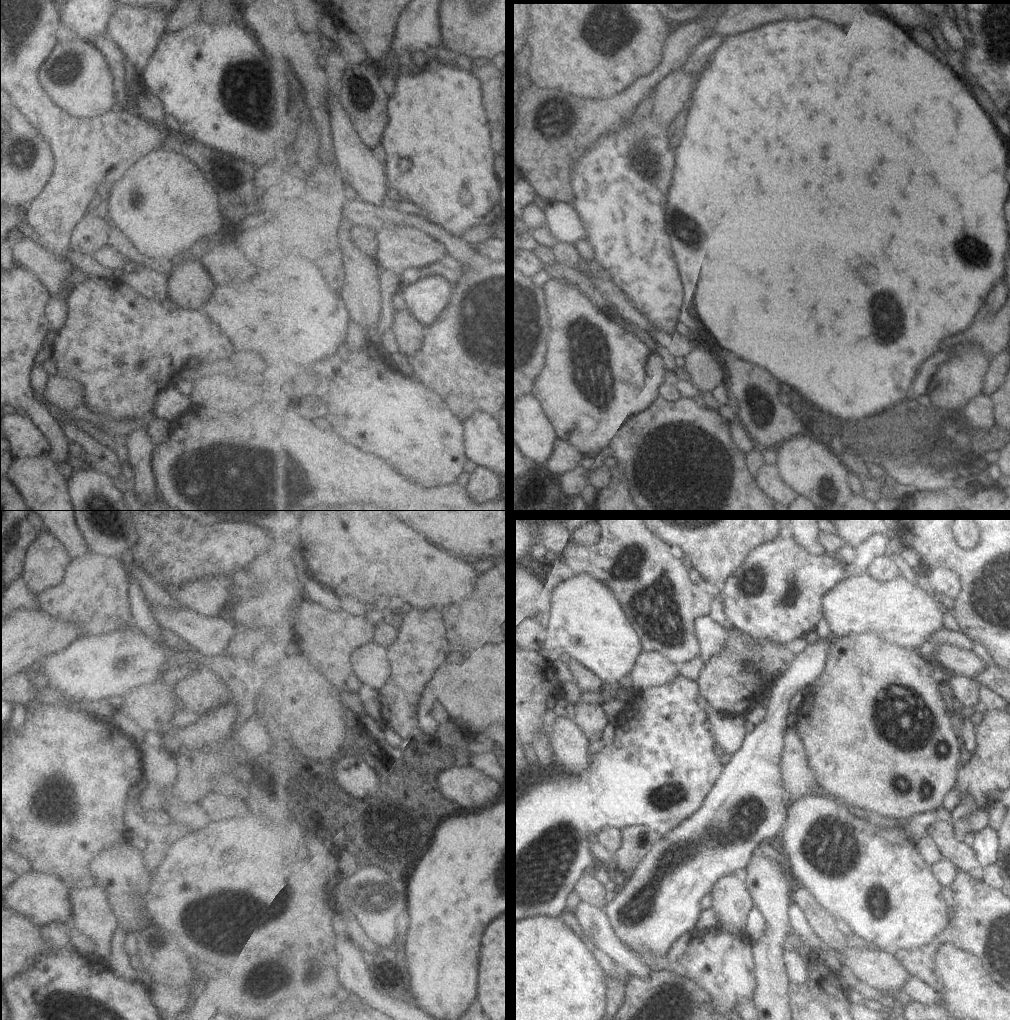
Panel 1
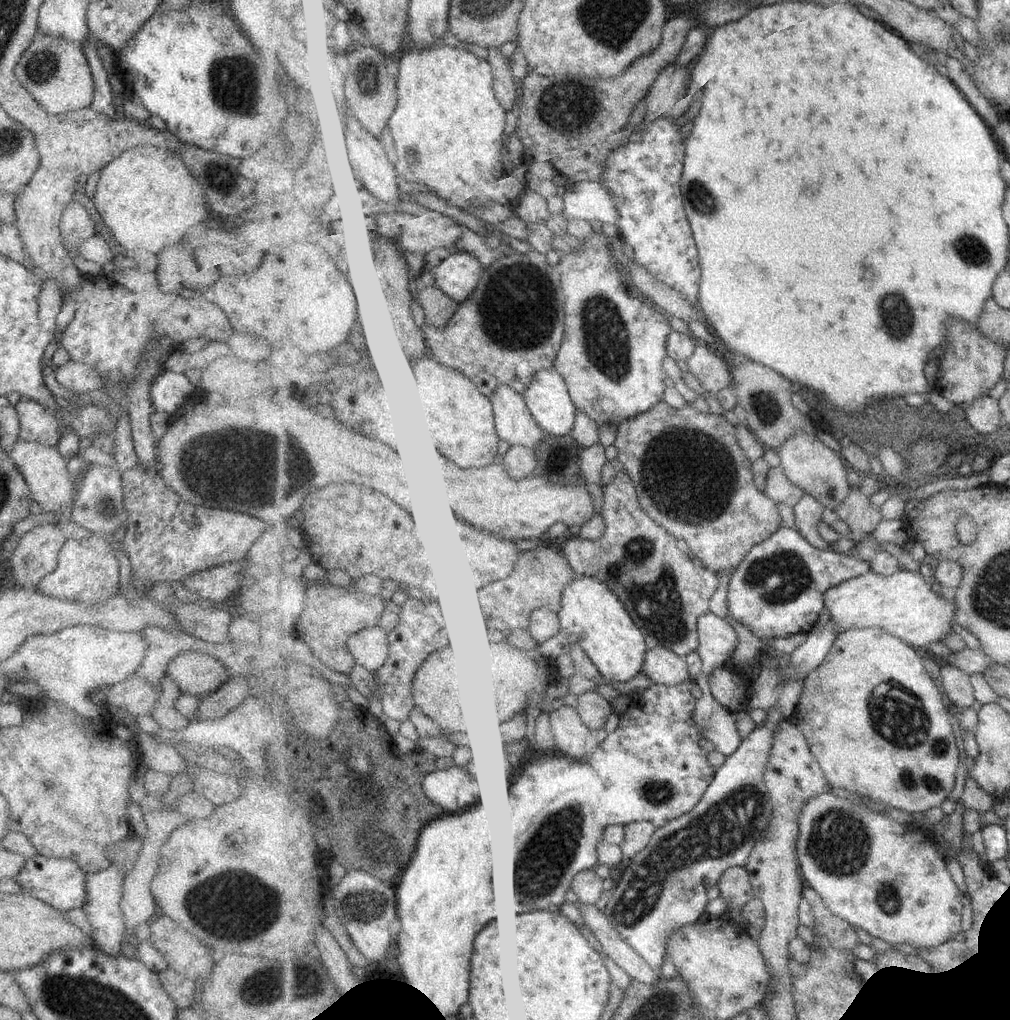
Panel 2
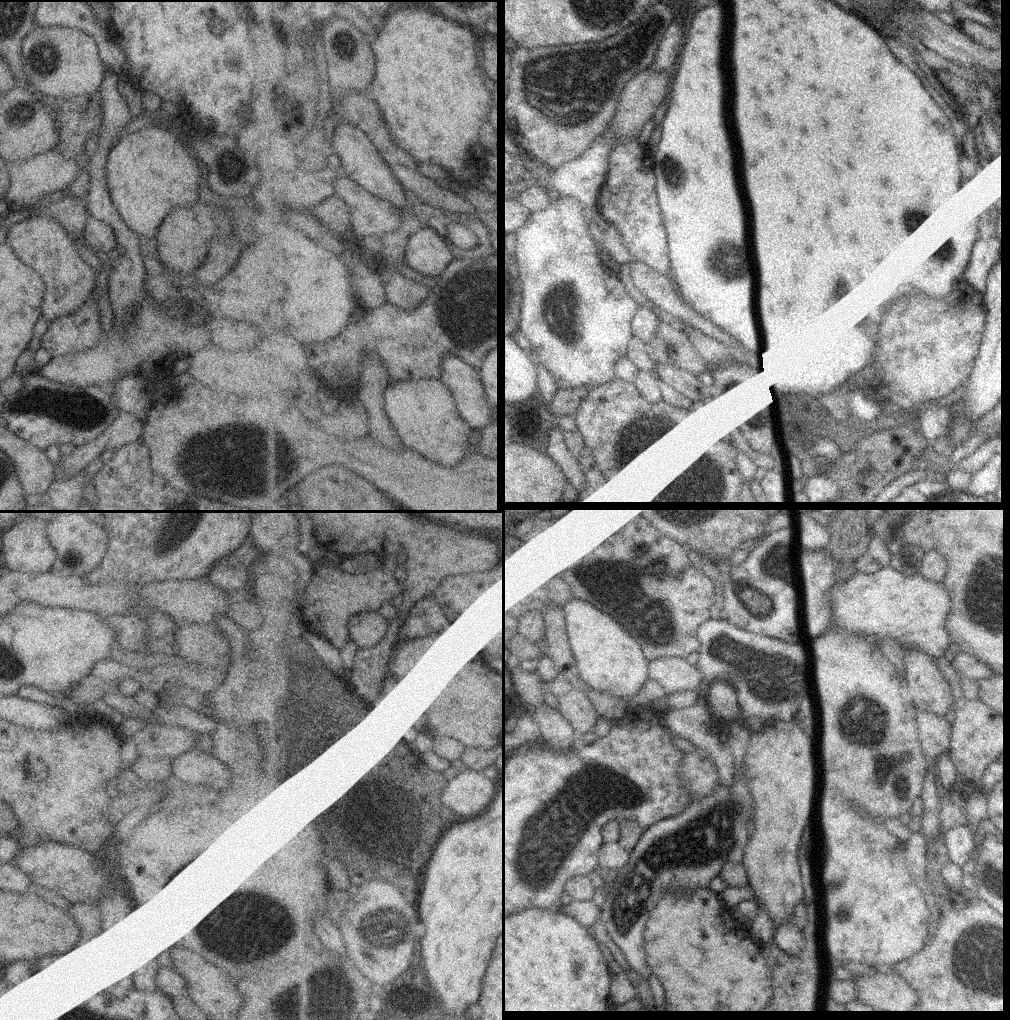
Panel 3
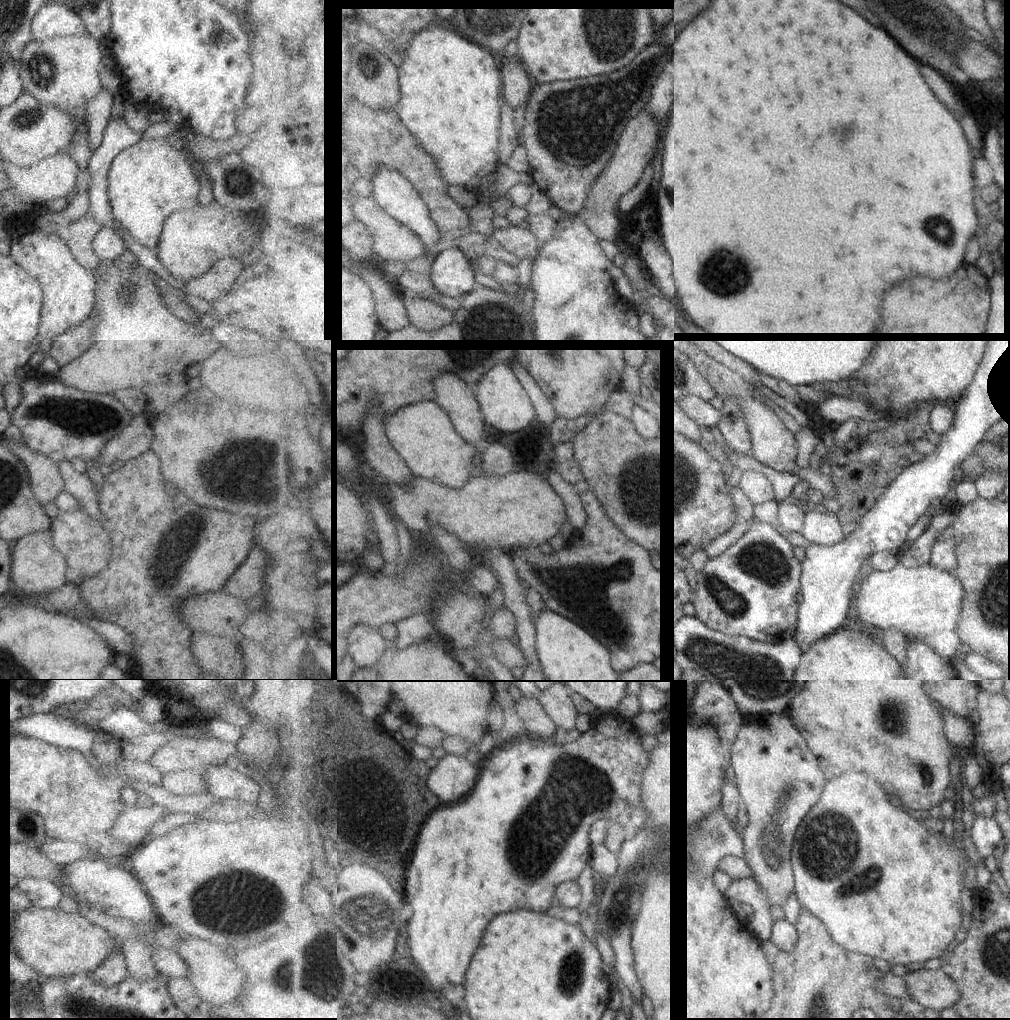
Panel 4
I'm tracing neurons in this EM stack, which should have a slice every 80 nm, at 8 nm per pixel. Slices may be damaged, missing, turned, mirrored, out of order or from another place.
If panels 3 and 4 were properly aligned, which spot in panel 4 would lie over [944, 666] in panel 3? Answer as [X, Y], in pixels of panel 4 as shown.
[950, 665]

